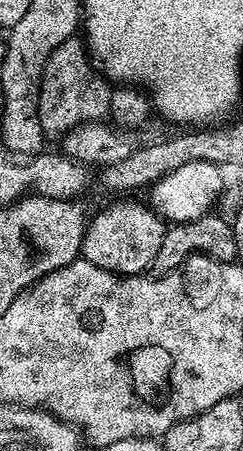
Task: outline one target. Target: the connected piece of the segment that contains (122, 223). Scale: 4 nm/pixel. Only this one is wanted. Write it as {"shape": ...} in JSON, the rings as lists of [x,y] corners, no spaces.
{"shape":[[[145,202],[114,203],[91,218],[84,233],[81,258],[100,265],[100,269],[113,271],[115,275],[141,275],[156,257],[166,227]]]}

